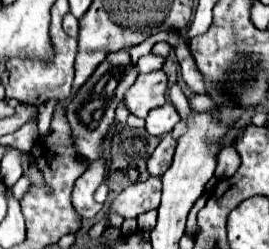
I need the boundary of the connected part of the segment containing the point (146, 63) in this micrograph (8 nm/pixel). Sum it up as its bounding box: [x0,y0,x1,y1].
[138,53,164,73]

